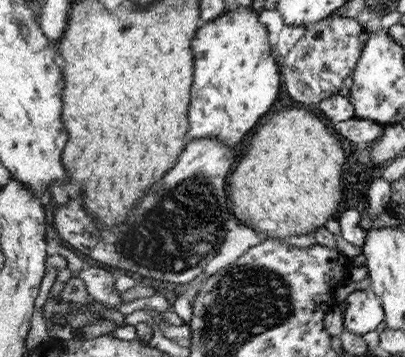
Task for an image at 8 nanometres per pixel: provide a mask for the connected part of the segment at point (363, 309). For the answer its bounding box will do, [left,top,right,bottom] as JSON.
[343,289,385,336]

